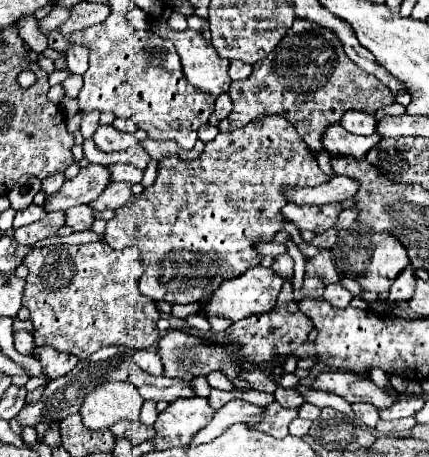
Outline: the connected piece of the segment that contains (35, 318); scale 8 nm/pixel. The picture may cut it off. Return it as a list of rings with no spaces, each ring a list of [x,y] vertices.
[[[94,241],[86,245],[48,245],[40,249],[32,249],[22,265],[28,267],[26,287],[24,287],[24,307],[30,309],[30,321],[34,325],[34,339],[38,347],[54,347],[64,353],[72,353],[78,359],[86,359],[96,353],[102,345],[126,345],[144,349],[158,341],[156,321],[160,313],[150,301],[150,297],[142,295],[138,289],[138,279],[144,273],[142,257],[138,249],[128,247],[122,251],[114,251],[104,241]]]

